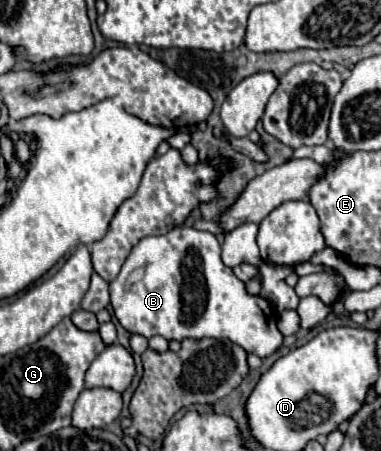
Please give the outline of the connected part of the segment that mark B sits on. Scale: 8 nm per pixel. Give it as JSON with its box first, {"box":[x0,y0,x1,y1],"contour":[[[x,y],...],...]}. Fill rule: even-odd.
{"box":[109,226,283,358],"contour":[[[177,226],[163,236],[143,238],[127,256],[119,276],[109,282],[111,306],[119,320],[119,324],[131,332],[145,338],[155,334],[165,340],[185,340],[185,338],[227,338],[251,354],[259,358],[271,356],[283,342],[283,334],[277,330],[277,314],[275,308],[267,300],[259,296],[249,296],[245,292],[245,284],[221,262],[221,246],[211,232],[201,232],[191,226]],[[143,270],[141,280],[133,282],[125,288],[131,272]]]}

